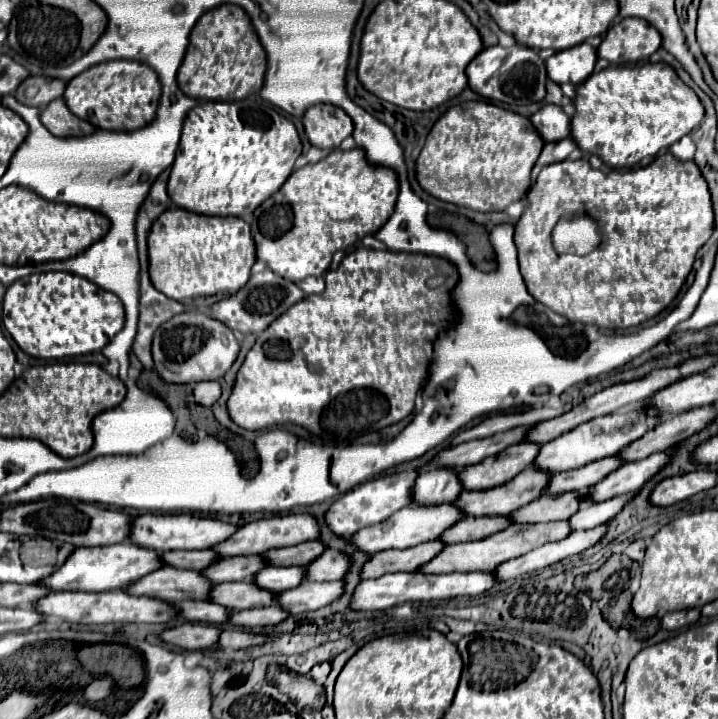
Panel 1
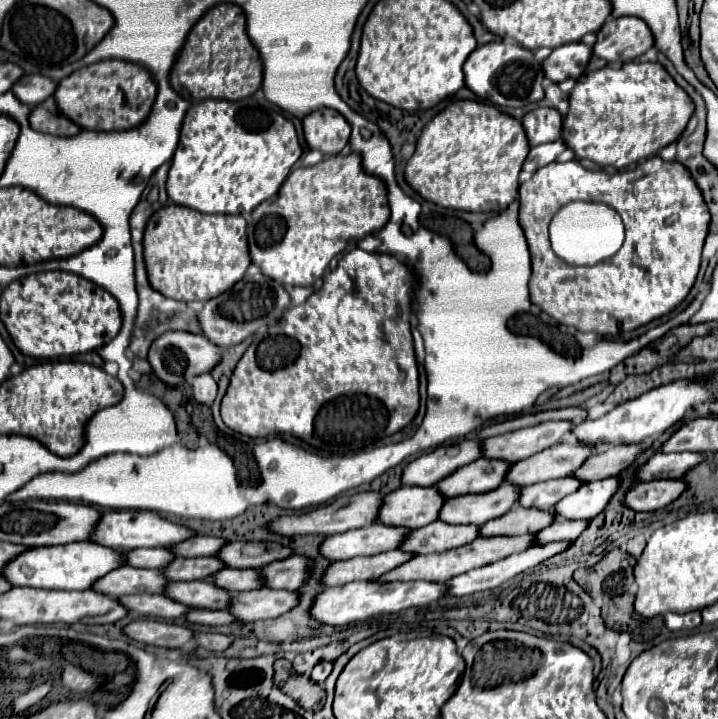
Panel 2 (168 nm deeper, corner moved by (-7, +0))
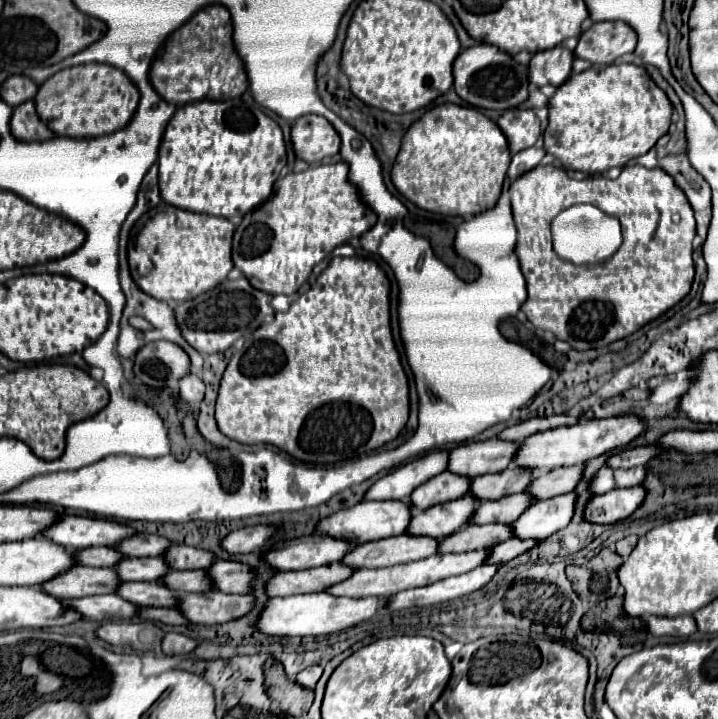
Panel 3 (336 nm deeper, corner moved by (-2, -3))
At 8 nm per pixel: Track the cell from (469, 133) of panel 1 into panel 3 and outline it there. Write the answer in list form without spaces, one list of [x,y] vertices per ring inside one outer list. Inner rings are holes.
[[[445,103],[429,109],[407,129],[391,181],[401,195],[425,211],[475,215],[497,205],[509,163],[509,143],[497,123],[475,107]]]

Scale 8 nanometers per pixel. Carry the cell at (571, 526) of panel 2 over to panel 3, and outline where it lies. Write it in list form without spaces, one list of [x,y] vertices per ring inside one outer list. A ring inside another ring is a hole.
[[[507,539],[503,543],[499,543],[497,547],[491,547],[491,555],[485,563],[503,563],[503,561],[511,561],[515,557],[519,557],[521,553],[527,553],[529,549],[533,549],[535,545],[539,545],[541,539]]]

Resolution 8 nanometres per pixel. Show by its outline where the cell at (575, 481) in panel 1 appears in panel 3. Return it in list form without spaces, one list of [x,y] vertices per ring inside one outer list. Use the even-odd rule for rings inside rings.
[[[523,491],[521,495],[507,495],[505,499],[481,503],[471,523],[515,523],[515,519],[519,519],[531,505],[533,495],[529,491]]]

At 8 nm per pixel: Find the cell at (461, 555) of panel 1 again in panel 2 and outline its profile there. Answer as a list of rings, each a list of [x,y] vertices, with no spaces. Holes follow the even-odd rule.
[[[524,534],[524,536],[498,536],[498,538],[476,538],[470,544],[440,552],[440,554],[426,554],[426,556],[414,556],[410,558],[406,564],[396,566],[394,570],[386,572],[384,576],[380,576],[380,582],[408,582],[408,580],[430,580],[430,582],[444,582],[448,578],[454,578],[458,574],[464,574],[472,568],[480,568],[486,564],[492,564],[496,560],[502,560],[504,556],[510,556],[514,552],[522,552],[526,548],[530,548],[534,542],[532,534]]]

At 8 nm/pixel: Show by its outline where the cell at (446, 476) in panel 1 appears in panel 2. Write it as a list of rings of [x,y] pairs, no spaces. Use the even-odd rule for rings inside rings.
[[[400,486],[398,490],[382,498],[376,522],[386,526],[422,528],[438,520],[438,512],[442,504],[444,504],[444,498],[434,486],[430,488]]]

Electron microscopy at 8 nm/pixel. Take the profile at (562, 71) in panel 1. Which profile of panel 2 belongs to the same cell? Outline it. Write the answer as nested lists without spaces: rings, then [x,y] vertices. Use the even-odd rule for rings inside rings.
[[[572,42],[566,46],[558,46],[552,50],[552,54],[542,62],[544,76],[550,78],[554,84],[566,80],[566,78],[580,78],[586,70],[586,64],[590,62],[592,48],[582,42]]]

